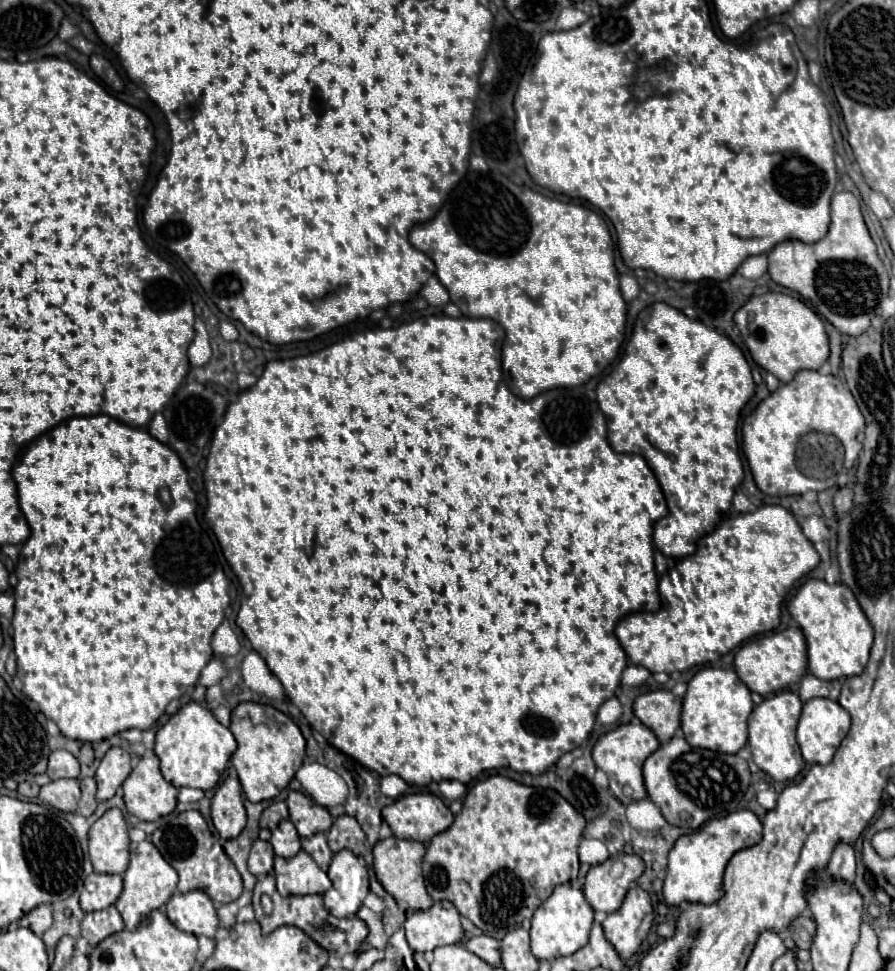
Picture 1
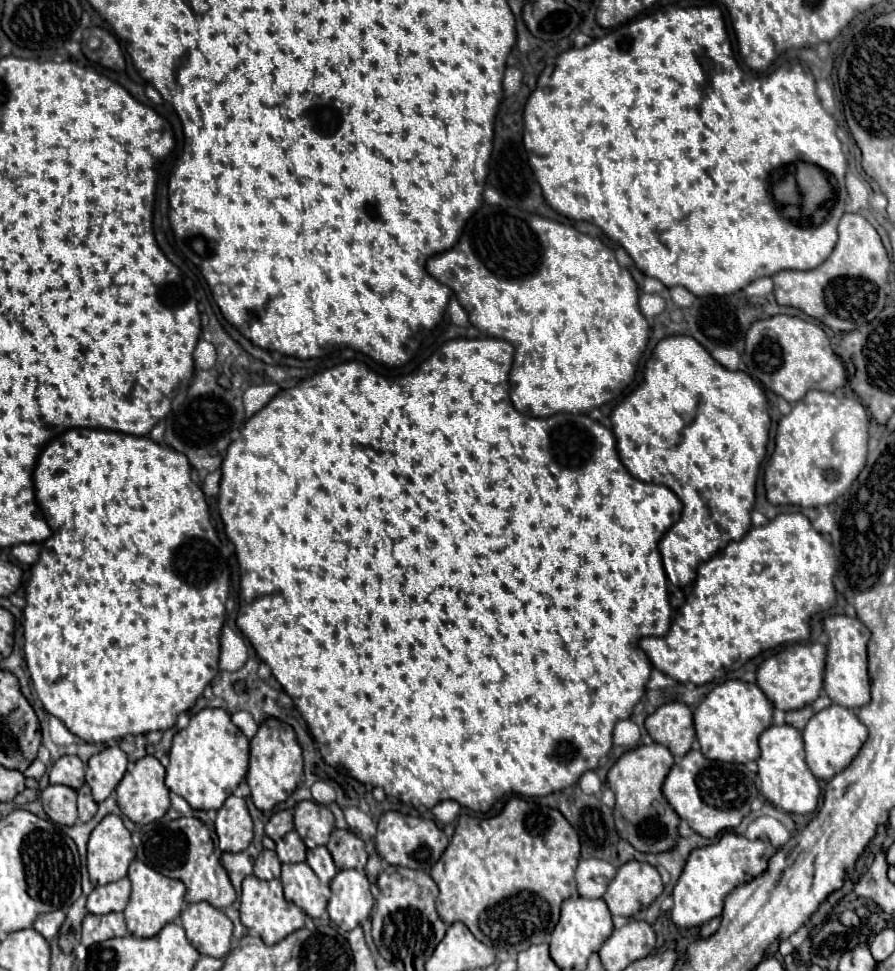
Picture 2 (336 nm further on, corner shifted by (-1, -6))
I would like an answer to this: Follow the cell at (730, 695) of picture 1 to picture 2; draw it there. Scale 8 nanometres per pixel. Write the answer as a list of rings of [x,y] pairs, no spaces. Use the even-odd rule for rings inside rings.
[[[729,679],[717,685],[693,711],[701,753],[713,761],[749,763],[759,759],[759,735],[773,721],[773,703],[755,683]]]

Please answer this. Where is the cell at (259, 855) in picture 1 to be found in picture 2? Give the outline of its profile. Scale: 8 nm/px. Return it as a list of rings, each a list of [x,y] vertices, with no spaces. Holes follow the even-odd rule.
[[[263,849],[255,861],[255,877],[259,879],[275,879],[281,875],[281,862],[279,861],[275,851]]]

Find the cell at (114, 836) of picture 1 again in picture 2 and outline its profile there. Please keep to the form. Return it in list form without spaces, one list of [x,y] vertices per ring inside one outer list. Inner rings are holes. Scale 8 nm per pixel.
[[[105,815],[93,829],[87,847],[87,869],[93,885],[107,885],[127,875],[135,849],[121,817]]]

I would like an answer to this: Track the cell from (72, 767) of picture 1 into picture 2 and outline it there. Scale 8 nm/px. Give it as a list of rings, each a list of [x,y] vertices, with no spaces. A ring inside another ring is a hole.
[[[65,755],[49,771],[49,783],[79,789],[85,783],[85,763],[75,755]]]

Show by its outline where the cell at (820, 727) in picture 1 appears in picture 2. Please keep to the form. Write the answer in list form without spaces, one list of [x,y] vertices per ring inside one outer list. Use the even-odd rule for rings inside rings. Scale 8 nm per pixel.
[[[829,705],[827,709],[819,711],[809,719],[807,727],[803,729],[803,741],[805,741],[805,755],[811,773],[817,779],[831,781],[855,759],[855,755],[867,741],[867,727],[859,721],[855,711],[841,705]]]

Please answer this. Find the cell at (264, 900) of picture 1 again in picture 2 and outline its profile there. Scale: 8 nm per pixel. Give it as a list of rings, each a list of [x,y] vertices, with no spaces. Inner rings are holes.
[[[249,875],[243,881],[241,909],[239,911],[241,911],[241,923],[247,929],[255,931],[265,941],[265,945],[275,945],[277,941],[285,939],[289,933],[301,929],[305,925],[305,919],[307,919],[307,915],[301,909],[297,909],[297,905],[285,901],[281,895],[275,895],[269,889],[269,883],[263,879],[257,879],[255,875]]]

